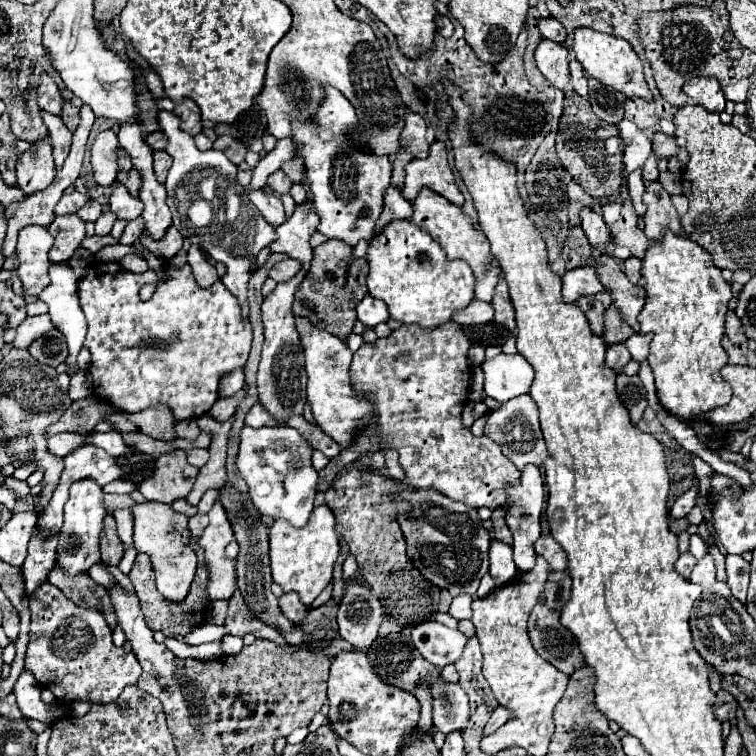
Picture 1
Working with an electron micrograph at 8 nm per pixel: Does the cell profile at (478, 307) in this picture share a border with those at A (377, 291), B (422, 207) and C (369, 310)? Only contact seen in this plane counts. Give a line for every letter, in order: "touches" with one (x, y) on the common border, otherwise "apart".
A: touches (463, 309)
B: touches (482, 300)
C: apart

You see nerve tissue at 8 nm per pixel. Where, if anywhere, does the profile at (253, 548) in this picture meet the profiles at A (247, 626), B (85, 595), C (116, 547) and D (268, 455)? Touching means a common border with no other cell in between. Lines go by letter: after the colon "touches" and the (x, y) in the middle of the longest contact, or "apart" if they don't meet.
A: touches (253, 615)
B: apart
C: apart
D: touches (253, 505)

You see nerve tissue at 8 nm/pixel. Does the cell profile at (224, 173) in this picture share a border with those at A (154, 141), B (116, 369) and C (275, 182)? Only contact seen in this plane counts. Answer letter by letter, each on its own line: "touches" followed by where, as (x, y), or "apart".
A: touches (166, 137)
B: touches (231, 293)
C: apart

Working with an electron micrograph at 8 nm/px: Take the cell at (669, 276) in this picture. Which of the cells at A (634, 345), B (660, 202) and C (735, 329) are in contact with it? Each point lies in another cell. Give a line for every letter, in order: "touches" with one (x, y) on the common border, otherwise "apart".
A: touches (649, 342)
B: touches (664, 232)
C: touches (724, 322)

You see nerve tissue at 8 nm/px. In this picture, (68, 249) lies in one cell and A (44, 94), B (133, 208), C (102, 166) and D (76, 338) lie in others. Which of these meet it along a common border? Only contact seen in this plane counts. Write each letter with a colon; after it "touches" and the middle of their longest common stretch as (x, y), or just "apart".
A: apart
B: apart
C: apart
D: touches (59, 261)

